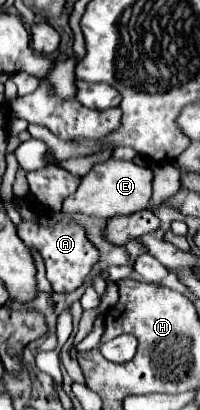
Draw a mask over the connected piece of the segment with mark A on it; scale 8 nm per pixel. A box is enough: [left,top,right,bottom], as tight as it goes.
[17,214,99,294]

